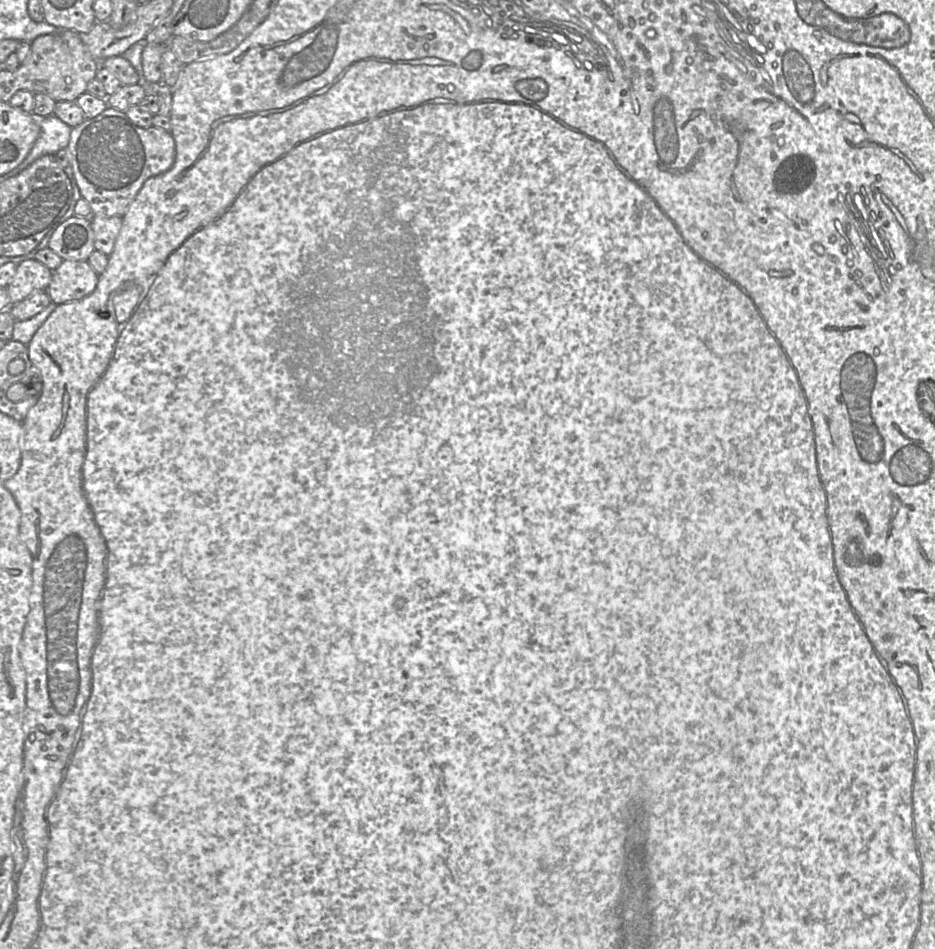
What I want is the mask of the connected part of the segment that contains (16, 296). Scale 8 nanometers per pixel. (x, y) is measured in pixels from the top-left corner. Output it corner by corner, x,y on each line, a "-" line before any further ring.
35,259
19,263
15,275
6,286
11,305
34,292
45,291
51,282
52,273
52,270

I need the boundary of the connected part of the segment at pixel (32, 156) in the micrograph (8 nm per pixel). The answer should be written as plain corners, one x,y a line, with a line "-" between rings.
54,115
39,119
40,134
24,161
7,177
17,175
32,162
44,155
55,155
61,149
67,148
72,127

